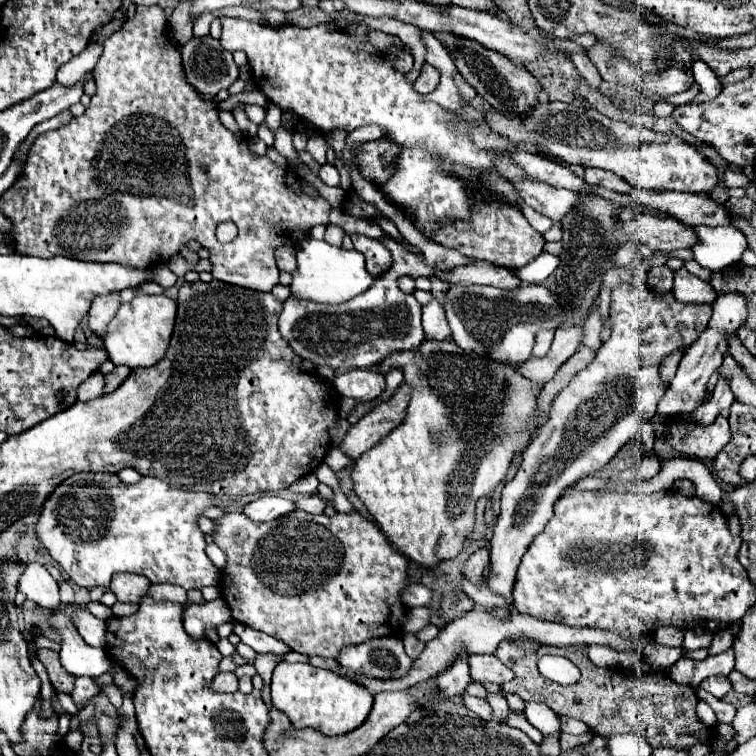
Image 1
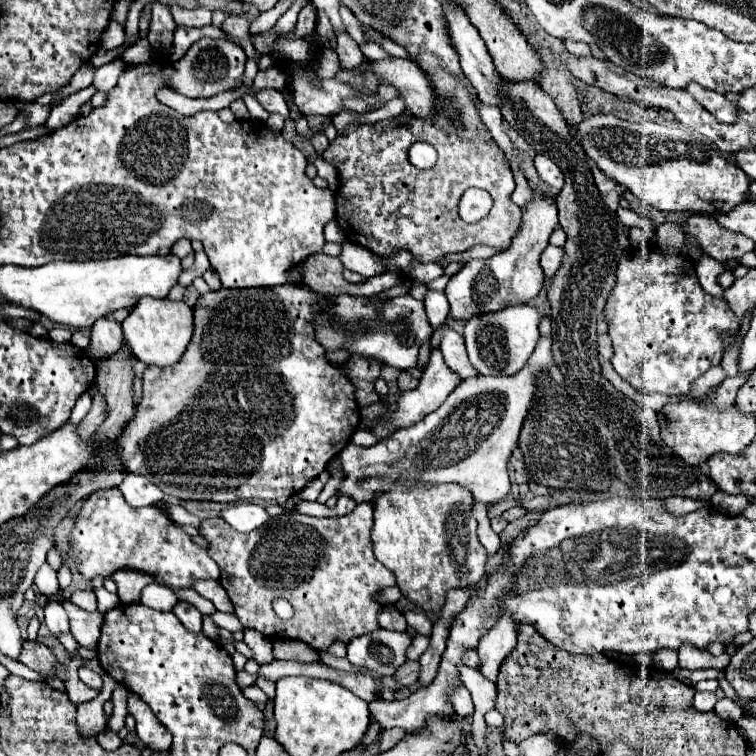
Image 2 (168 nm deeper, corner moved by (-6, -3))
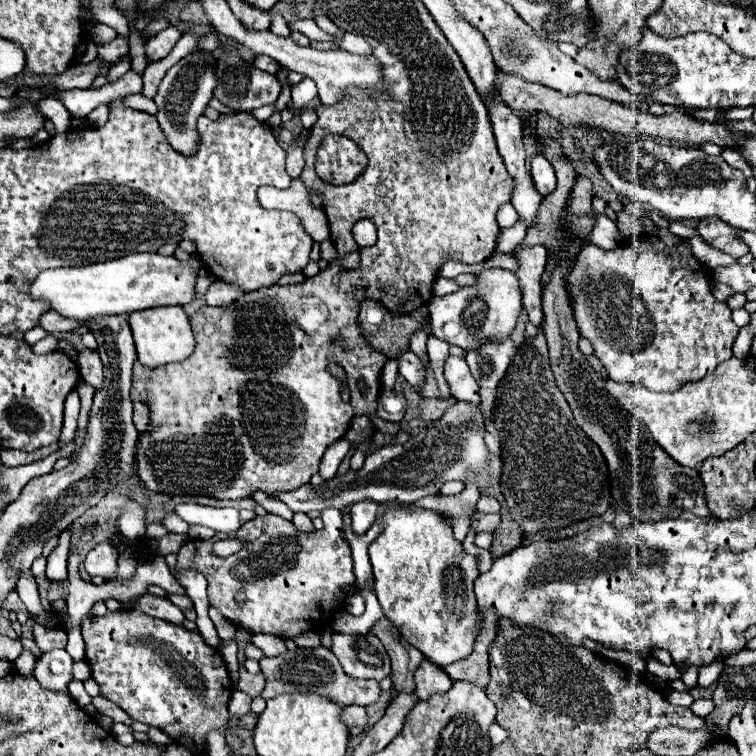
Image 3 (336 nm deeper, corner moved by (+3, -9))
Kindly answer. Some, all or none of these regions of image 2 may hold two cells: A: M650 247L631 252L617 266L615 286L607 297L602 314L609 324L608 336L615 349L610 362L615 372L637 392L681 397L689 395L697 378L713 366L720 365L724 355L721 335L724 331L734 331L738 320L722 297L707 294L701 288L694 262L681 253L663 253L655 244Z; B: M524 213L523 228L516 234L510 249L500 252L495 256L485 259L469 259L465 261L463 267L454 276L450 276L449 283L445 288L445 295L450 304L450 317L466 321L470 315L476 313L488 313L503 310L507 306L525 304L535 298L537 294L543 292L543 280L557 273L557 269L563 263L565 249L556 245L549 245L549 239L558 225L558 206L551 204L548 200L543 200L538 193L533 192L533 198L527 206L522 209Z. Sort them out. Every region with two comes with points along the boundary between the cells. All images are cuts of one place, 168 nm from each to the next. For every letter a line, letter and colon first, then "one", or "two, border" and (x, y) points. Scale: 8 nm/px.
A: one
B: two, border (548, 244), (539, 255), (539, 265), (546, 276)

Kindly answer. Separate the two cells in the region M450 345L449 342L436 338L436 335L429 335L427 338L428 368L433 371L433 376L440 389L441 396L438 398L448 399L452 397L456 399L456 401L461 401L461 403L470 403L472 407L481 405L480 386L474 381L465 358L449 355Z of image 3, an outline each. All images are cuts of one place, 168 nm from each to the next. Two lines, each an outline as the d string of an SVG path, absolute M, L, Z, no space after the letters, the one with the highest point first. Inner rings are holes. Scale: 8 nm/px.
M429 335L427 338L428 368L433 371L433 376L440 389L440 399L451 398L447 383L444 379L443 368L449 358L450 343L436 338L436 335Z
M449 355L443 373L452 398L461 403L470 403L472 407L481 405L481 388L474 381L465 358Z

